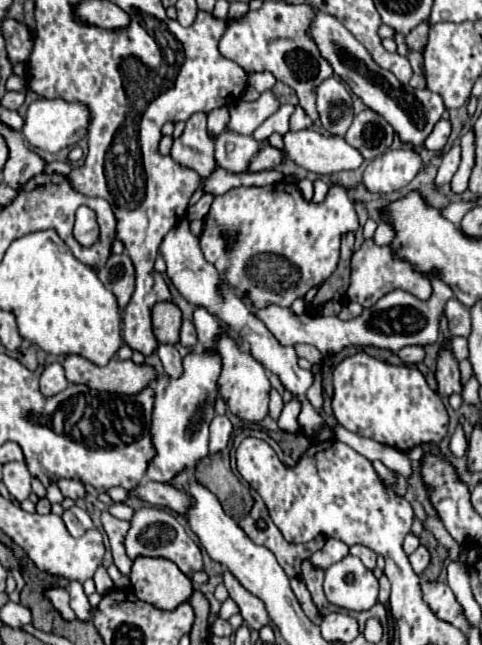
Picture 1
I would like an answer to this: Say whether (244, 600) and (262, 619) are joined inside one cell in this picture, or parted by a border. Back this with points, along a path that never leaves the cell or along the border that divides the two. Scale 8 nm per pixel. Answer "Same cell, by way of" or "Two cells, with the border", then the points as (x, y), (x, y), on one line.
Same cell, by way of (255, 606)

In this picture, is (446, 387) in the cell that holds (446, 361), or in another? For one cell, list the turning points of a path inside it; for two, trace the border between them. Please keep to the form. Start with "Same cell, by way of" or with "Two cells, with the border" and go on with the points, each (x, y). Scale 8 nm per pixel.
Same cell, by way of (444, 374)

